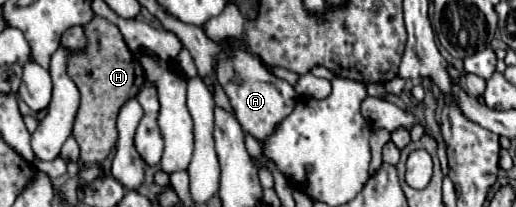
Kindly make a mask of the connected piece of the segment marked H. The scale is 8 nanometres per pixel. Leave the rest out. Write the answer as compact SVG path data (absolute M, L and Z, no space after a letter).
M93 17L91 23L85 25L85 33L87 33L87 49L69 59L67 73L81 91L81 107L77 111L77 119L75 119L75 125L73 125L73 135L75 135L77 143L79 143L79 147L81 147L81 163L95 165L95 163L101 163L111 153L111 149L115 147L119 109L121 109L121 105L125 101L137 97L143 83L141 83L141 63L129 51L121 31L117 29L117 25L109 23L103 17Z

